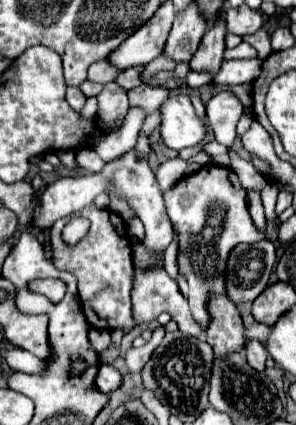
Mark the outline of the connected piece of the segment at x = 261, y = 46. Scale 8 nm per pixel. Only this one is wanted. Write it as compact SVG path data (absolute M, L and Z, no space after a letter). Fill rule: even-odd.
M261 28L257 30L255 34L251 36L243 36L245 42L249 42L257 52L259 52L259 58L265 60L269 54L271 54L271 42L269 42L269 34L267 34L267 28Z

